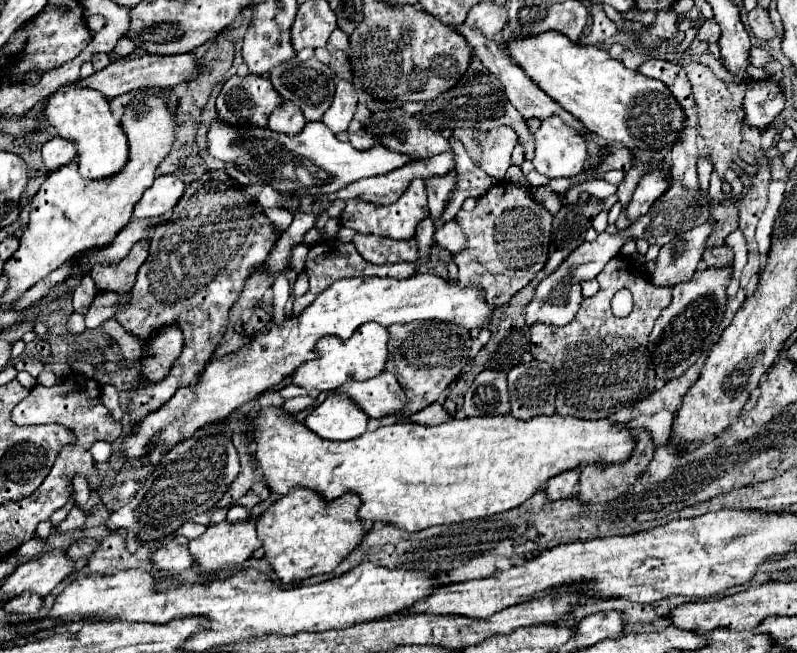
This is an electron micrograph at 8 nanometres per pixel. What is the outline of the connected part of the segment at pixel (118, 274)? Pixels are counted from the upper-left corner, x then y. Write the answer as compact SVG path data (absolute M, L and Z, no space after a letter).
M143 238L133 246L129 256L123 258L119 264L95 266L95 270L91 272L91 278L95 280L99 290L101 292L117 292L117 294L129 292L131 284L135 284L139 266L147 258L147 246L149 246L149 240Z

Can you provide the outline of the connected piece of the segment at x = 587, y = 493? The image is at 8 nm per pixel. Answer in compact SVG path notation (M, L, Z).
M633 428L631 430L637 446L633 448L631 456L621 462L621 464L607 464L607 466L599 466L599 464L593 464L593 466L583 466L581 470L581 480L579 480L579 492L577 492L577 498L583 502L583 504L601 504L601 502L607 502L607 500L615 500L617 496L621 496L633 482L635 478L647 468L647 464L651 462L653 458L653 452L655 452L655 444L653 444L653 436L649 430L645 428Z

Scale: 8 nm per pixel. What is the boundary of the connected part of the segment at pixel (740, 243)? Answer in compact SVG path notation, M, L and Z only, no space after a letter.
M735 230L727 236L725 244L735 252L735 260L733 260L733 278L741 278L741 270L747 264L747 242L743 232Z

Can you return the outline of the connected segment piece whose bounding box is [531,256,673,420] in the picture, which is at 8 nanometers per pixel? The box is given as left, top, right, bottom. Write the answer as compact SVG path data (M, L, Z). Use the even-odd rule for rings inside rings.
M611 258L597 274L597 280L601 280L599 292L593 298L583 298L579 312L569 324L559 328L547 324L531 326L531 354L535 360L551 364L555 372L559 384L555 408L561 416L583 420L611 418L621 408L637 404L655 390L655 368L651 368L649 382L647 344L655 320L671 302L673 288L655 286L645 272L633 274L633 262L621 258ZM621 288L633 294L633 312L627 318L615 318L611 312L611 298Z

